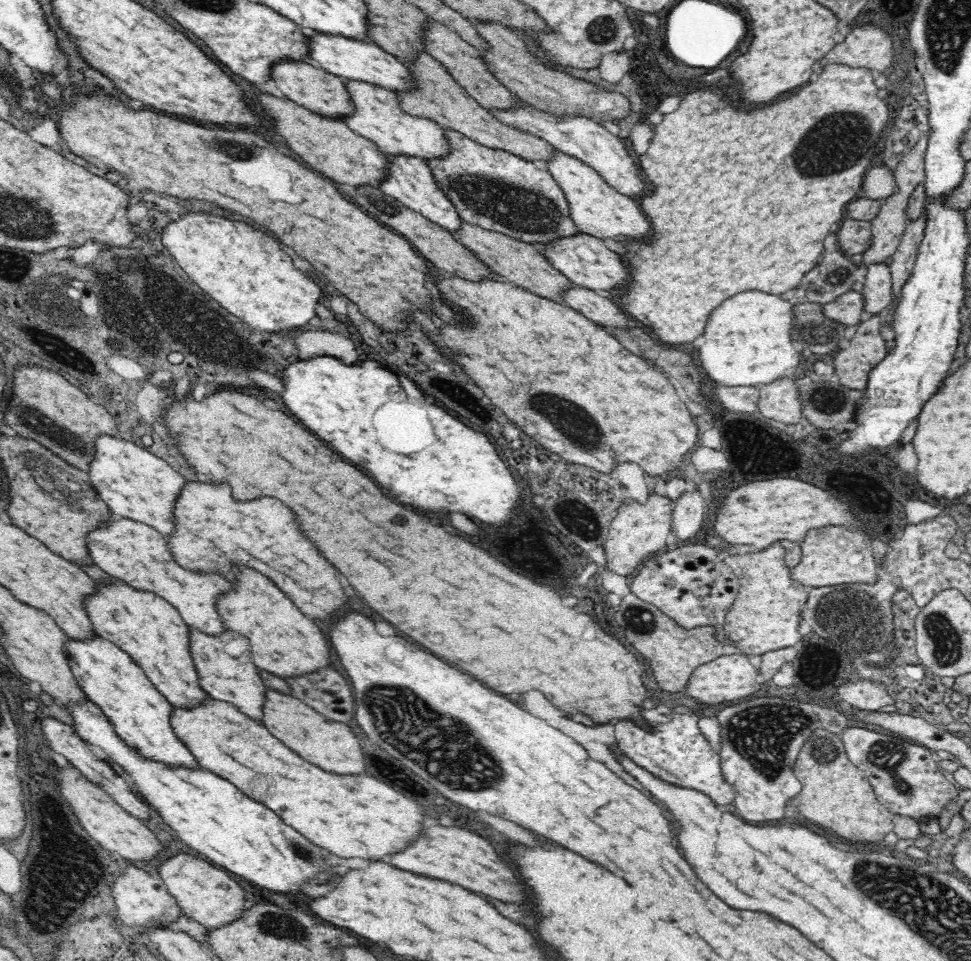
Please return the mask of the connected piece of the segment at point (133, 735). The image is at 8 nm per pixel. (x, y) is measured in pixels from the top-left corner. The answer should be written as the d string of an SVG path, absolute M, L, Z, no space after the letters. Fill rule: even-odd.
M98 635L84 640L68 637L65 649L69 652L69 667L78 685L89 701L102 709L126 745L134 748L142 757L166 763L170 767L195 769L198 766L189 748L174 734L170 702L127 652Z

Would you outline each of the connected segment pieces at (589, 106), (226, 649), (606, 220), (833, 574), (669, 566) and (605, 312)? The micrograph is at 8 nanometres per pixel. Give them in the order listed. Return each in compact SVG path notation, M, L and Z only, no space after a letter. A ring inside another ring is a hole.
M472 21L477 27L477 32L486 37L489 42L487 49L482 49L481 55L489 71L519 99L530 103L532 106L542 110L550 111L552 115L569 117L580 115L592 118L596 121L610 120L610 122L621 120L626 117L630 110L630 102L619 92L605 91L591 82L572 77L568 73L556 71L546 67L544 63L526 48L526 44L518 38L510 27L496 22Z
M190 627L189 643L190 654L196 673L198 673L200 687L202 687L210 697L222 702L230 702L230 704L239 708L242 714L258 720L258 722L263 722L264 704L266 704L265 694L268 688L262 683L262 678L260 677L261 670L251 660L250 641L245 636L242 636L242 634L228 629L217 635L208 635L194 627Z
M558 149L543 165L564 192L570 216L580 233L628 242L644 240L650 234L650 222L640 214L641 206L633 198L612 188L594 168Z
M844 525L810 529L798 542L801 559L791 567L794 580L811 588L835 587L840 584L874 584L878 578L870 540L862 532L854 532Z
M687 543L680 548L673 546L649 556L636 569L629 580L630 593L666 613L678 626L690 630L702 626L714 626L717 639L724 645L732 644L722 632L725 616L729 611L740 583L728 564L718 560L716 550L699 543Z
M572 285L562 294L563 302L574 310L582 313L586 318L594 321L597 325L616 326L616 328L629 329L634 327L635 322L626 315L624 310L603 292Z

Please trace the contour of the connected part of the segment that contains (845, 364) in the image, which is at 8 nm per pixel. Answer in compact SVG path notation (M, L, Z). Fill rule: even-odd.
M872 314L860 324L852 339L838 349L833 363L834 377L842 386L863 391L869 372L888 354L880 327L880 317Z

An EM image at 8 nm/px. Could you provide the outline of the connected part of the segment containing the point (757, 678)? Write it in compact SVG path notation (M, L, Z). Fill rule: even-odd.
M738 652L732 655L722 655L702 666L694 669L686 687L687 696L692 696L706 704L720 704L720 702L738 702L761 688L761 676L757 662L748 655Z

